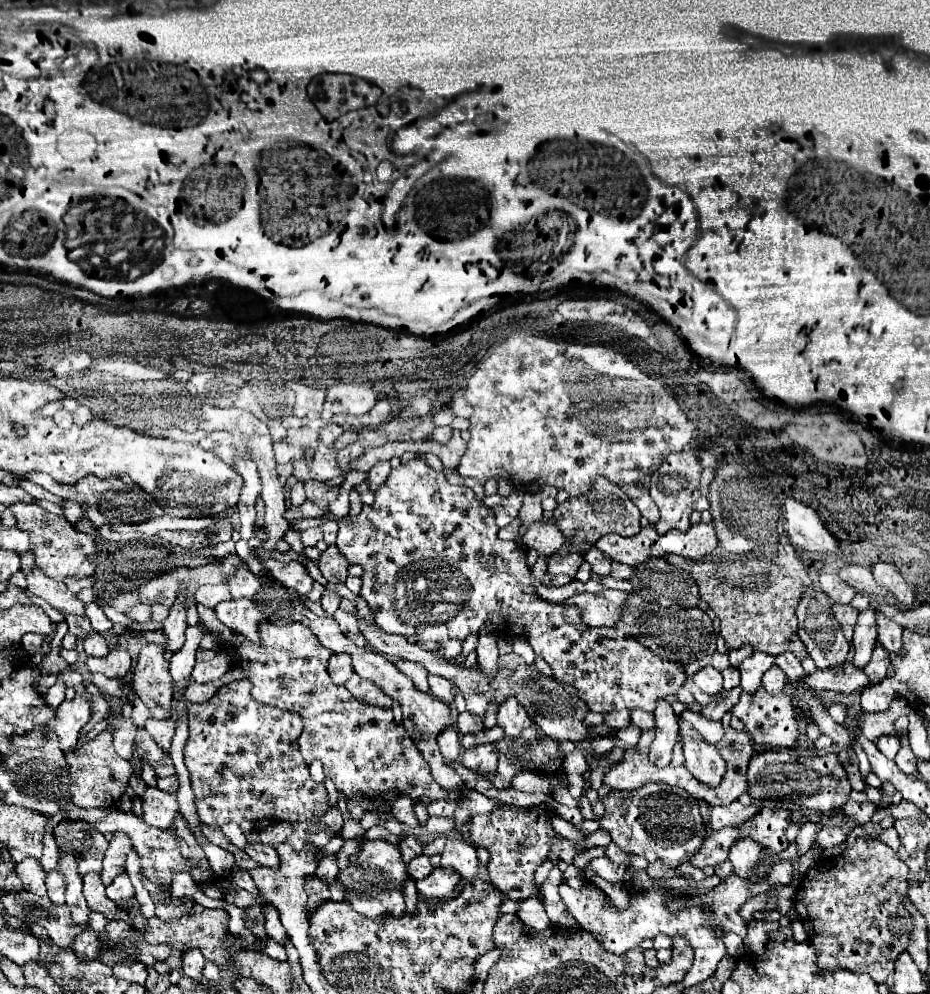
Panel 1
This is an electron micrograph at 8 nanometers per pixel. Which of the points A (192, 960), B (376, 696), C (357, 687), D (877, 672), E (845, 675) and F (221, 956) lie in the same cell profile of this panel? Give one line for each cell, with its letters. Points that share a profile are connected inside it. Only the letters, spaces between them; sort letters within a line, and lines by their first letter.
A
B C
D
E
F

